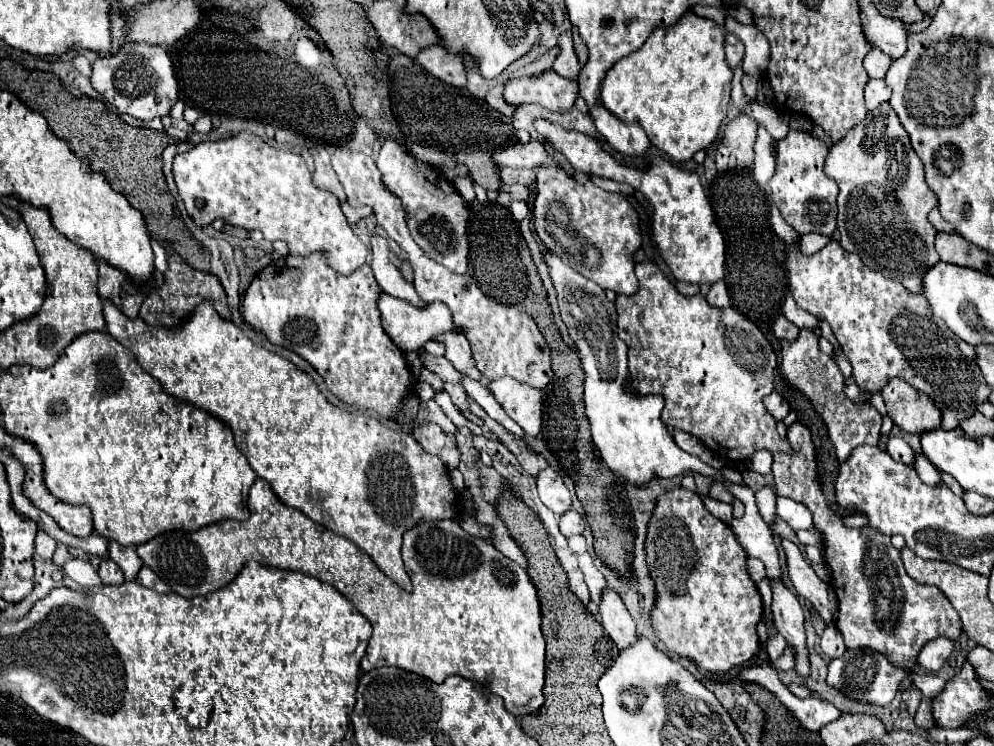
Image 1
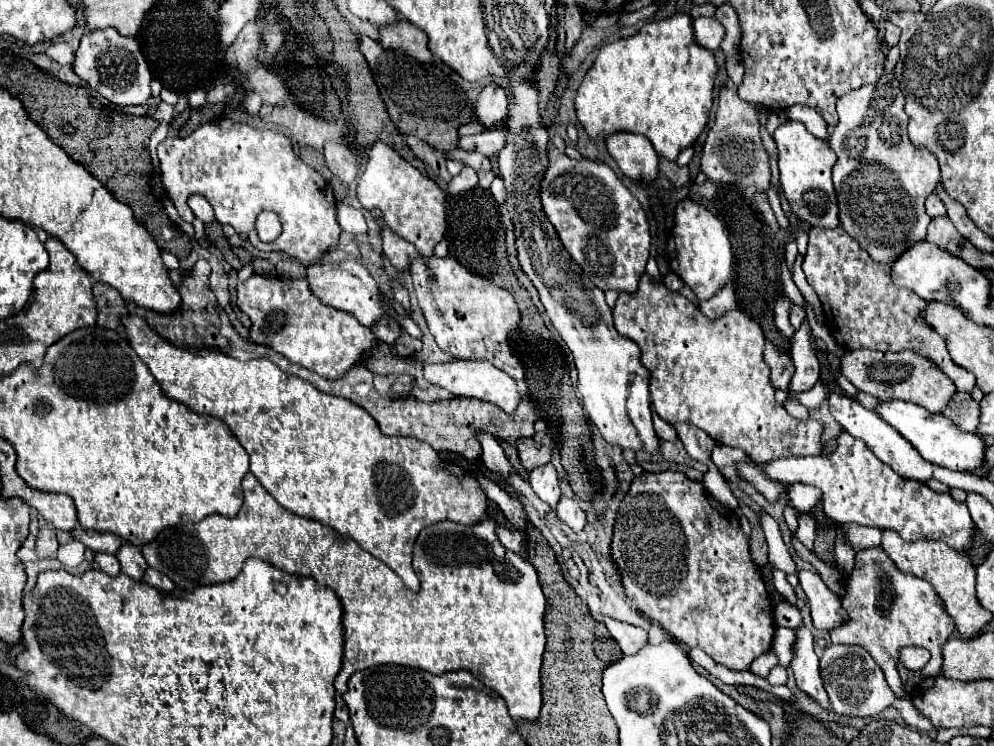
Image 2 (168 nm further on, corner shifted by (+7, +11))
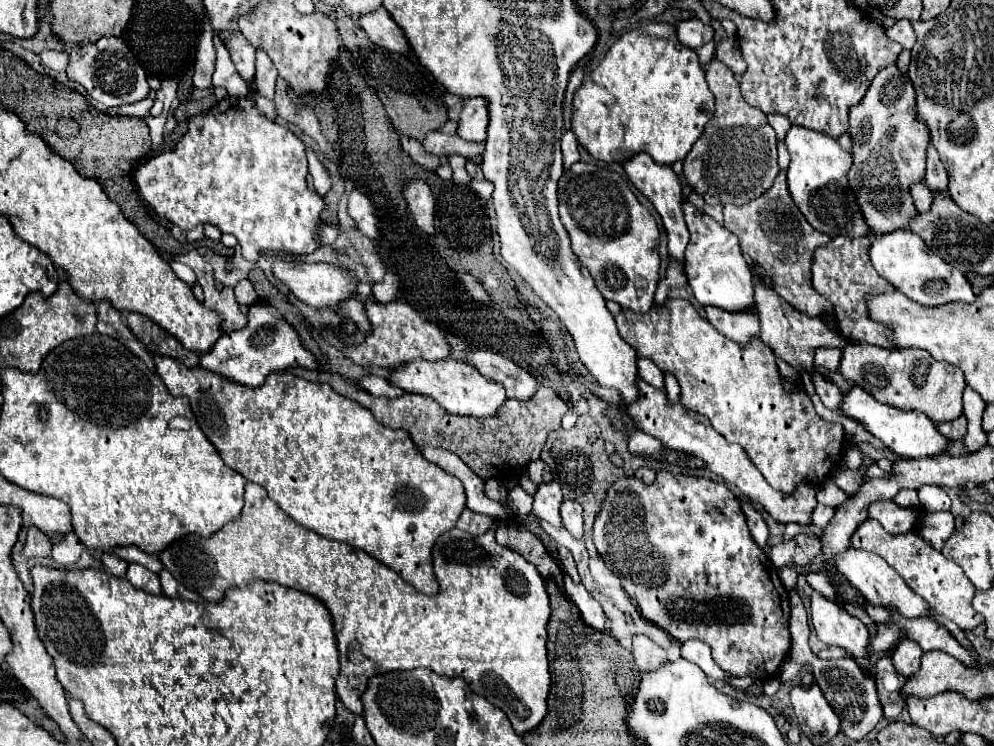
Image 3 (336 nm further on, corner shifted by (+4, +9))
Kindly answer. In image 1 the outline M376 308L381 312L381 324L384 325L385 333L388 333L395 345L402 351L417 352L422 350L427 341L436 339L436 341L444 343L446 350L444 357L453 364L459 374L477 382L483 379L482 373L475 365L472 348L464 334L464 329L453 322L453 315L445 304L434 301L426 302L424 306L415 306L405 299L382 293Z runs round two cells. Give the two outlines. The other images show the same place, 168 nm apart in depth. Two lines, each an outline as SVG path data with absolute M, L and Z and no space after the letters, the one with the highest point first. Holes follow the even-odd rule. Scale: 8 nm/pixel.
M382 293L376 308L381 312L381 324L384 325L385 333L388 333L395 345L404 352L422 350L427 341L436 339L437 336L444 336L448 333L464 334L464 329L453 322L453 315L449 307L441 304L440 301L426 302L424 306L415 306L405 299Z
M448 333L444 336L437 336L436 341L444 343L446 350L444 357L453 364L459 374L477 382L483 379L482 373L475 365L472 348L465 334Z

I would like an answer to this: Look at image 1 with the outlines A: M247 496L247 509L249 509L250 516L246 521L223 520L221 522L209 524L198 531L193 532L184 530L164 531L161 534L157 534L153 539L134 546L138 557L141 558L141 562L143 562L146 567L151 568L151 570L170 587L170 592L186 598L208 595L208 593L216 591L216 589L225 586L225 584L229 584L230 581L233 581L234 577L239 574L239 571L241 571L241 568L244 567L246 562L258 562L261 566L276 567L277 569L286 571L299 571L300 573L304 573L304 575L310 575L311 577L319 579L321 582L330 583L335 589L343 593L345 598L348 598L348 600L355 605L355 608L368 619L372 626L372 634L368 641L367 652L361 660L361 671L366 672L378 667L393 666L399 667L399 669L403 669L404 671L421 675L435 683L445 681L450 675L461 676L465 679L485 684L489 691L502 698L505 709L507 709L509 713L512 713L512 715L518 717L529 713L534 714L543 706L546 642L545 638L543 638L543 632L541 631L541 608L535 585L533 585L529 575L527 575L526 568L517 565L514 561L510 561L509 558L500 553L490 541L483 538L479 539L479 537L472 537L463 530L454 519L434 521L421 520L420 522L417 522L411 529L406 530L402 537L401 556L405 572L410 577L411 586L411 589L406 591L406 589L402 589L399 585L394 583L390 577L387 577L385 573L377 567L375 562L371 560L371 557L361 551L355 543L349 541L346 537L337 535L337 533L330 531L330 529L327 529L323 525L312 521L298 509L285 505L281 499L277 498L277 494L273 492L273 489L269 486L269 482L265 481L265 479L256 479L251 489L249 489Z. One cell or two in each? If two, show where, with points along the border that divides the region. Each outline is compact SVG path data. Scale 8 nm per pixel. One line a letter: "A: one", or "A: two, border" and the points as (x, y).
A: one

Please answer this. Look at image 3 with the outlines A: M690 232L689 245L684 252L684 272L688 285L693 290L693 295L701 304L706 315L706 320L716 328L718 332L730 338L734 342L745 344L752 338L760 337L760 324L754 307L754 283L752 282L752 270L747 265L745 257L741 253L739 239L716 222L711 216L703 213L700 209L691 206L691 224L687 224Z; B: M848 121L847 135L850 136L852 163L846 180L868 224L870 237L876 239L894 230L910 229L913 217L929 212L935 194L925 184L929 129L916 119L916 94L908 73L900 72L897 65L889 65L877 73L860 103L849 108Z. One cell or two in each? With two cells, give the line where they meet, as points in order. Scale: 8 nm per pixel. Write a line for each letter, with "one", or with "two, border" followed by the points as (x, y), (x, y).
A: two, border (703, 306), (709, 304), (726, 310), (752, 310)
B: two, border (924, 181), (919, 180), (909, 187), (909, 193), (912, 196), (914, 206), (919, 212)

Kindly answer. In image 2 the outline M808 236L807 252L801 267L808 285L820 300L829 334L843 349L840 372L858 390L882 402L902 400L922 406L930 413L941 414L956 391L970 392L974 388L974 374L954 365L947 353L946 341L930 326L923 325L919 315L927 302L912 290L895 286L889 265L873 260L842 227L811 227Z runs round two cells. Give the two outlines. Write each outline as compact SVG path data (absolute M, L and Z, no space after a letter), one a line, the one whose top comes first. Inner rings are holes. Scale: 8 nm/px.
M811 227L808 233L807 252L803 256L801 267L808 285L816 292L824 315L825 325L829 334L843 351L859 350L860 348L880 350L881 352L901 352L913 350L918 355L928 358L942 369L948 378L954 381L957 391L970 392L976 385L974 374L954 365L947 353L946 341L930 326L923 325L919 317L927 302L908 288L895 286L891 280L889 265L876 262L860 247L854 238L848 235L844 228L829 229L826 227Z
M860 348L843 351L841 366L842 375L858 390L875 396L878 400L902 400L922 406L933 414L941 414L957 391L954 381L939 368L936 363L913 350L901 352L881 352L880 350Z

